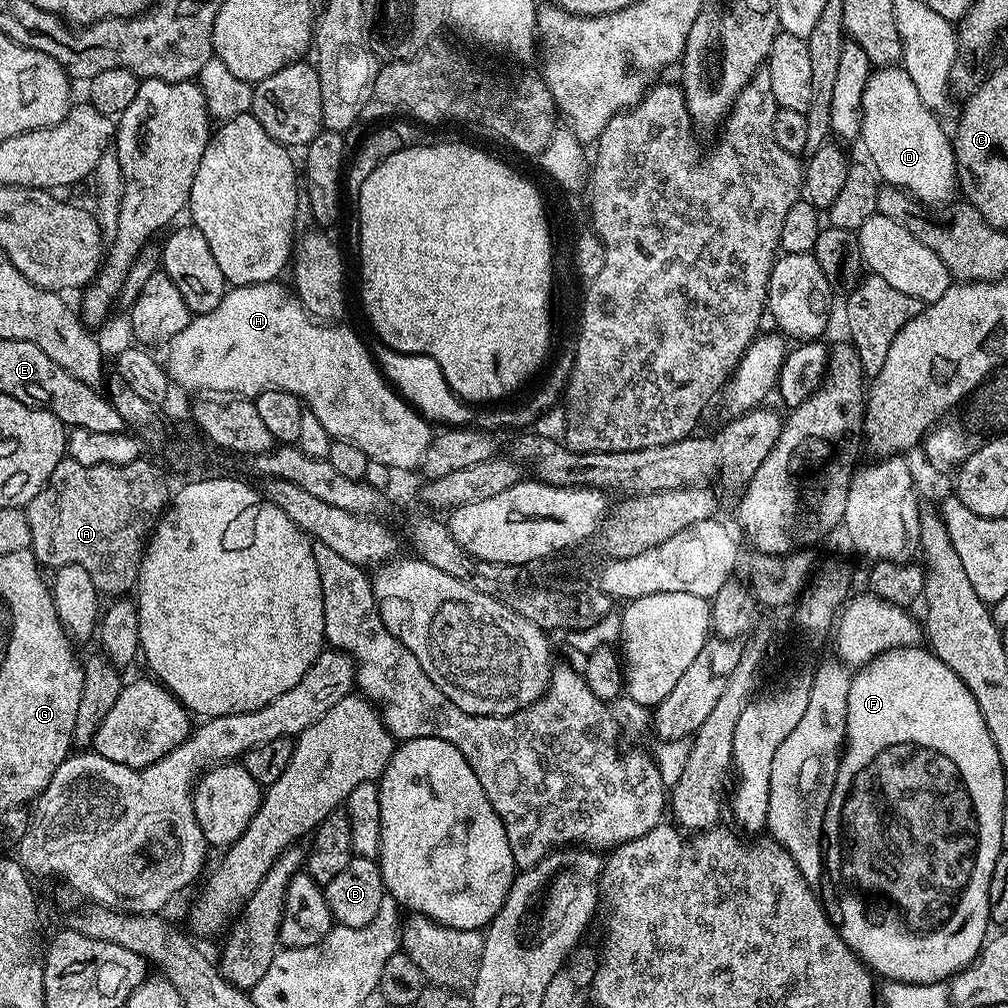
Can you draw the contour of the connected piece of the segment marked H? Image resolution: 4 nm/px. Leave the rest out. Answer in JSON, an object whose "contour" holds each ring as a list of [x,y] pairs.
{"contour":[[[269,282],[266,284],[242,284],[239,286],[232,286],[225,291],[224,297],[222,298],[222,302],[218,302],[218,306],[214,306],[214,310],[210,310],[209,312],[201,312],[197,315],[191,322],[186,326],[186,330],[182,330],[182,334],[178,334],[172,340],[167,341],[166,349],[168,348],[168,360],[166,359],[166,367],[168,370],[168,375],[170,377],[171,383],[173,385],[181,384],[182,387],[185,388],[188,392],[200,392],[196,394],[231,394],[236,398],[255,398],[258,394],[262,394],[266,390],[286,390],[290,394],[294,394],[298,399],[300,399],[300,403],[304,405],[307,411],[312,412],[314,414],[314,418],[318,418],[318,422],[322,422],[322,426],[326,426],[326,430],[330,433],[333,440],[345,440],[346,442],[350,442],[354,446],[358,446],[358,450],[362,450],[368,455],[369,460],[377,460],[378,462],[385,463],[386,466],[393,470],[399,470],[399,468],[416,468],[419,469],[424,462],[424,455],[426,454],[426,450],[432,445],[432,441],[434,439],[434,432],[431,432],[429,421],[425,420],[423,416],[420,415],[419,412],[416,411],[415,408],[412,407],[411,404],[408,403],[407,400],[404,399],[403,396],[400,395],[399,392],[396,391],[395,388],[392,387],[391,384],[388,383],[383,372],[380,371],[373,353],[368,352],[368,348],[366,345],[360,341],[360,336],[356,332],[351,332],[348,328],[332,328],[336,326],[329,326],[324,322],[317,322],[313,317],[309,316],[308,311],[304,309],[304,305],[300,303],[300,299],[295,296],[291,291],[288,292],[286,289],[280,285],[280,282]]]}

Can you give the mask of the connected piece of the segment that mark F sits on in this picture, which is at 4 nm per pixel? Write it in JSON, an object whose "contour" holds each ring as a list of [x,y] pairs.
{"contour":[[[924,646],[883,652],[852,676],[846,726],[848,735],[840,757],[838,778],[824,815],[824,870],[826,884],[828,880],[832,900],[836,903],[834,920],[839,934],[877,977],[885,976],[885,981],[901,984],[947,981],[975,960],[989,935],[990,874],[994,874],[994,862],[998,862],[1000,853],[1005,851],[1002,846],[1002,794],[1006,791],[1006,773],[1002,770],[994,738],[990,738],[982,710],[978,710],[978,702],[974,702],[974,694],[970,694],[962,678]]]}

